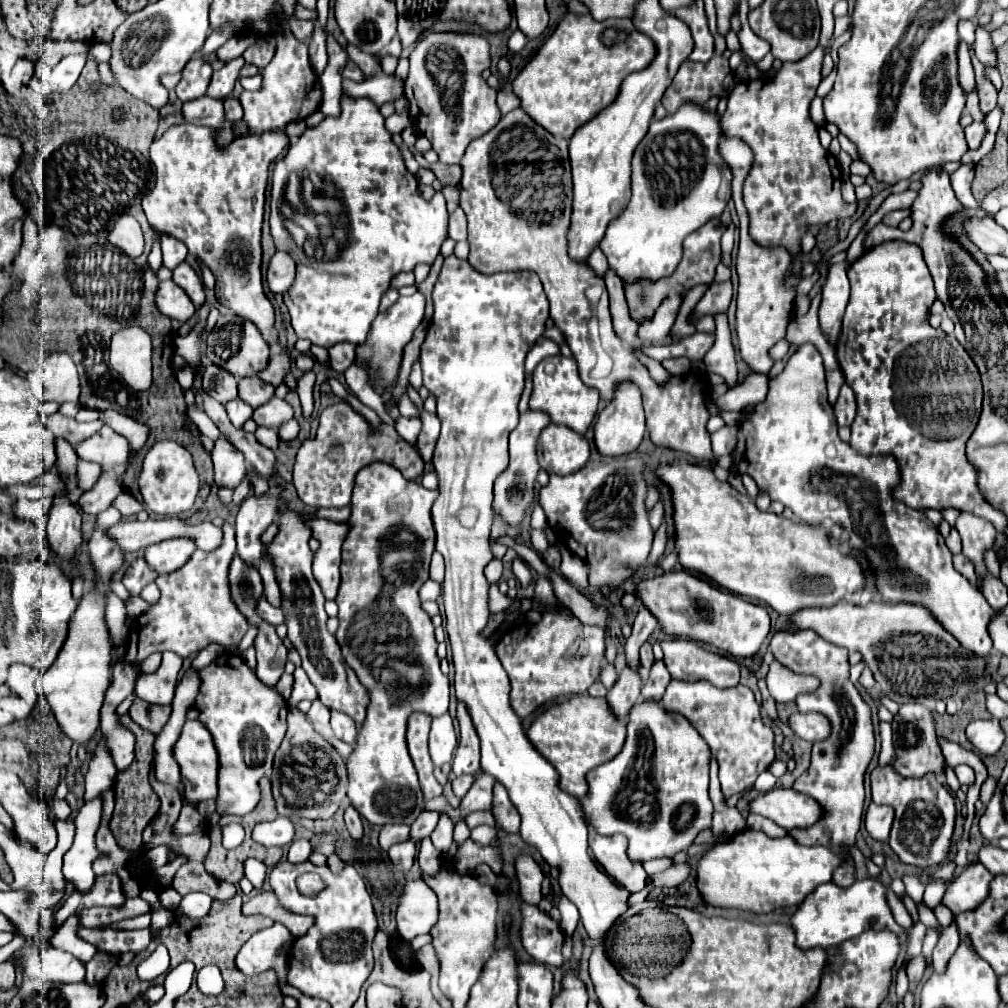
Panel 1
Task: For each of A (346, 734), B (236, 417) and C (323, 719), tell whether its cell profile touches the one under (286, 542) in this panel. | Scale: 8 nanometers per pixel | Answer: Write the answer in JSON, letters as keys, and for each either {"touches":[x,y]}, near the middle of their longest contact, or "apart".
{"A":{"touches":[346,715]},"B":"apart","C":{"touches":[323,703]}}

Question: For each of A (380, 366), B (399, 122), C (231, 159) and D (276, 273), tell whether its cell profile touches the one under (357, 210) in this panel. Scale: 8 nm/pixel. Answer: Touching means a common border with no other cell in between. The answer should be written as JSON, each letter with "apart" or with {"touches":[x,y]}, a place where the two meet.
{"A":{"touches":[368,330]},"B":{"touches":[386,128]},"C":{"touches":[281,155]},"D":{"touches":[295,266]}}

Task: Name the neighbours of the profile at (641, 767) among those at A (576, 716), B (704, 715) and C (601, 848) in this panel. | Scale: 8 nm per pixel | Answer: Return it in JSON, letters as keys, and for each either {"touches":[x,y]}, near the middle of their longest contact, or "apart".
{"A":{"touches":[607,761]},"B":{"touches":[690,723]},"C":{"touches":[616,834]}}

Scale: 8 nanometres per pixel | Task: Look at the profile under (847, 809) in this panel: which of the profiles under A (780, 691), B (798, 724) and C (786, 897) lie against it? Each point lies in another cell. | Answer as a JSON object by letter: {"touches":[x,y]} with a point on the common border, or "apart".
{"A":{"touches":[803,674]},"B":{"touches":[826,717]},"C":{"touches":[824,845]}}

